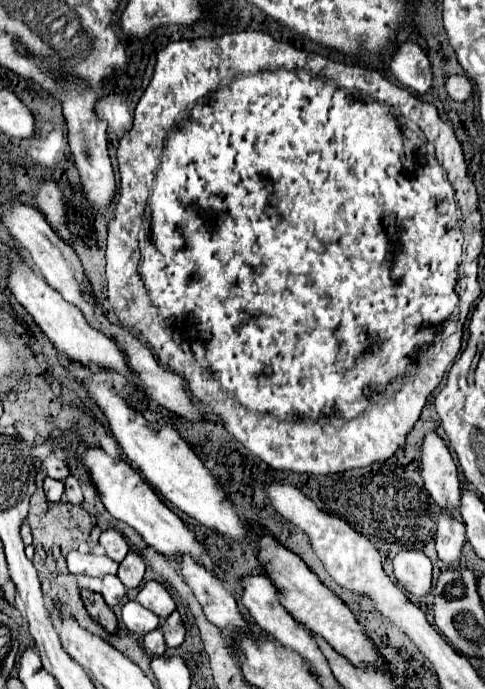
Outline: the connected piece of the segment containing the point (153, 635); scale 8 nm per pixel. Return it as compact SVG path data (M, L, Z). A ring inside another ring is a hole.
M152 630L152 632L144 634L142 644L144 644L144 648L146 648L146 652L148 652L150 656L162 656L164 650L166 650L164 636L162 636L160 630Z

